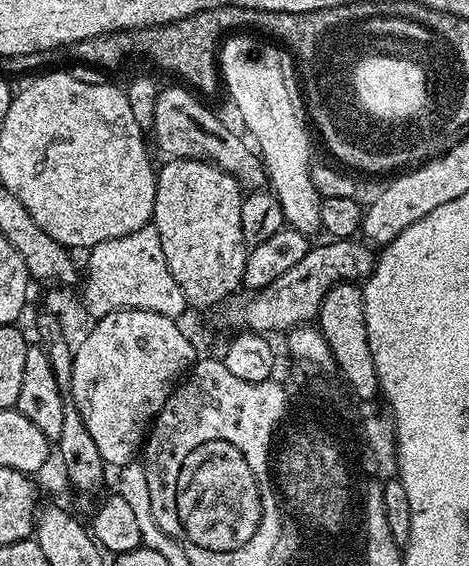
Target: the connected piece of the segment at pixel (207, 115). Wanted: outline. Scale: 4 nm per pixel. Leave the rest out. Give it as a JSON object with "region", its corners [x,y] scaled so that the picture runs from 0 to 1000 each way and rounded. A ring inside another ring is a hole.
{"region":[[[343,154],[337,187],[328,187],[320,240],[333,246],[333,254],[352,269],[352,277],[377,283],[441,283],[448,290],[465,292],[473,302],[488,304],[512,323],[514,334],[561,334],[567,325],[563,286],[533,260],[531,249],[518,239],[512,242],[499,228],[484,226],[431,178],[407,170],[412,164],[399,154],[384,154],[388,155]]]}

